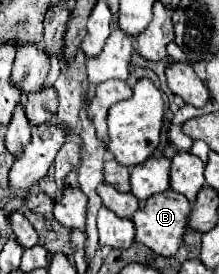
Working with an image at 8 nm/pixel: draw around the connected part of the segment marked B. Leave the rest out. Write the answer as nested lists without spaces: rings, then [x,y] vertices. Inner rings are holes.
[[[171,188],[147,198],[147,202],[133,216],[135,242],[151,248],[157,256],[173,256],[183,246],[183,232],[187,230],[189,212],[191,212],[189,200]]]

